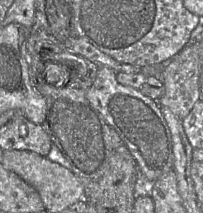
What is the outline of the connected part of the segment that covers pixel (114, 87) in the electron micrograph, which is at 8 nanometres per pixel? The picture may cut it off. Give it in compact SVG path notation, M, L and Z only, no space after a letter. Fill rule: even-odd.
M99 67L93 85L86 91L86 98L123 140L137 164L142 183L152 184L173 170L172 135L159 102L144 95L140 89L120 84L116 76L113 69Z

